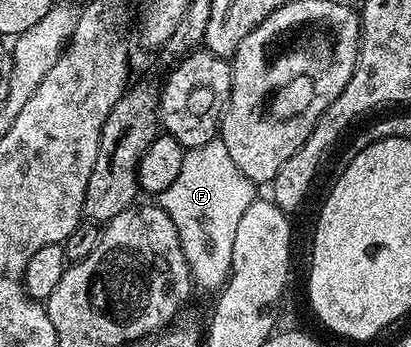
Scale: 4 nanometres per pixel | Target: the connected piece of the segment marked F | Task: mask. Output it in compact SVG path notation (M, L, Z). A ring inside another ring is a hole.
M213 140L193 146L185 153L182 172L178 172L174 184L158 196L158 205L171 216L178 228L182 252L186 252L186 260L199 289L201 286L204 290L216 292L228 281L228 275L232 273L234 236L238 232L238 223L242 221L242 212L257 201L256 190L257 183L238 172L238 164L234 164L230 152L226 152L226 144Z

